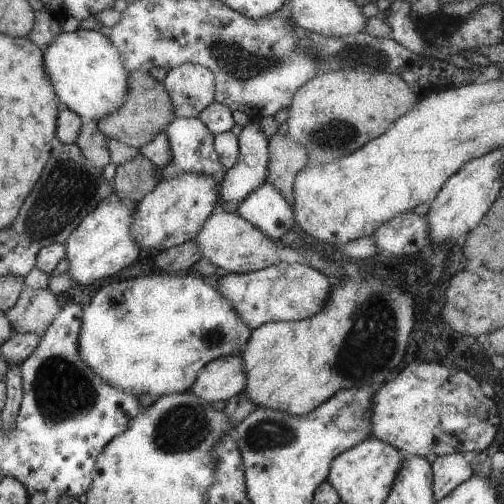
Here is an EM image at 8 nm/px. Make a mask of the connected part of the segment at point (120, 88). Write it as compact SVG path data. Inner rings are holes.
M78 28L72 32L63 31L54 39L50 46L43 50L46 74L52 80L54 92L58 94L64 108L75 112L83 120L102 120L108 114L114 114L124 104L124 98L128 94L128 72L124 68L120 52L109 37L98 31L87 31Z

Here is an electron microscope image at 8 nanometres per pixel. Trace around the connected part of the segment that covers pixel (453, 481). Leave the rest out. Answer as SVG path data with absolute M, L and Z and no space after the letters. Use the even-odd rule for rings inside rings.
M463 453L438 456L432 467L432 488L434 500L448 496L458 484L468 480L474 470Z

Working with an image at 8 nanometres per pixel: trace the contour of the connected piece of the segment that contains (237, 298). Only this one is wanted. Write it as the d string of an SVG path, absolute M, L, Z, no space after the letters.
M280 262L249 273L222 272L214 288L230 300L242 322L254 330L269 322L298 321L318 314L328 304L332 286L332 279L306 263Z

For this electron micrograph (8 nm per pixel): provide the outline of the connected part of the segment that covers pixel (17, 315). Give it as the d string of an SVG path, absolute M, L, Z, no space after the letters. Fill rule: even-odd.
M25 286L16 304L4 312L12 330L16 333L43 334L60 312L60 304L49 288L33 289Z

